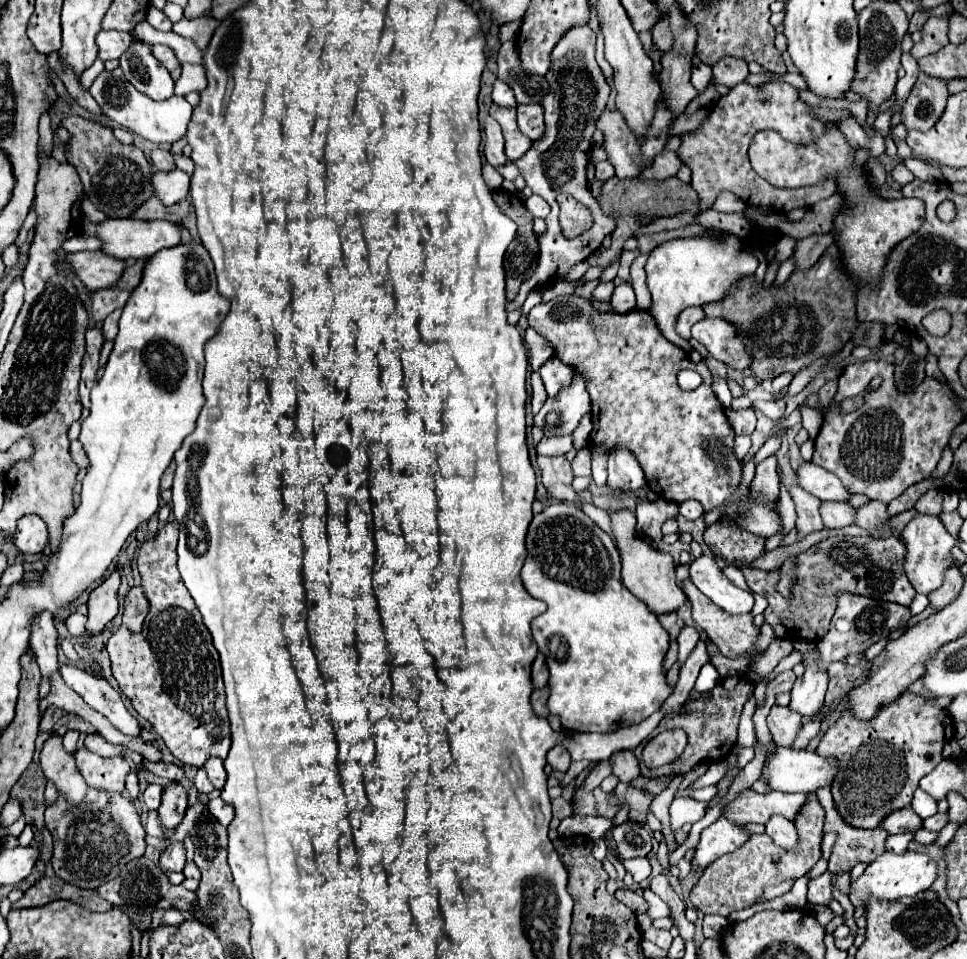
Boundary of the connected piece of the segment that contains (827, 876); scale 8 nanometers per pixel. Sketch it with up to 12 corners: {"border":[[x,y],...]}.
{"border":[[832,874],[808,884],[808,902],[826,906],[832,900]]}

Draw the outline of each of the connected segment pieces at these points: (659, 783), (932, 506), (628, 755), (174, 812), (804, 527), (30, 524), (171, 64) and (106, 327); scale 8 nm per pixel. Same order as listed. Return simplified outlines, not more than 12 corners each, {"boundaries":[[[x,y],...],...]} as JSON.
{"boundaries":[[[675,775],[649,781],[643,789],[657,796]],[[932,488],[916,502],[918,512],[940,514],[942,490]],[[630,750],[612,754],[612,772],[630,784],[640,776],[638,760]],[[166,786],[158,808],[162,826],[176,828],[188,808],[186,788]],[[800,486],[790,488],[796,504],[798,542],[822,530],[820,500]],[[34,514],[18,522],[14,544],[40,554],[48,544],[46,524]],[[152,46],[156,60],[168,70],[178,66],[172,48]],[[114,312],[102,322],[106,340],[116,338],[120,314]]]}

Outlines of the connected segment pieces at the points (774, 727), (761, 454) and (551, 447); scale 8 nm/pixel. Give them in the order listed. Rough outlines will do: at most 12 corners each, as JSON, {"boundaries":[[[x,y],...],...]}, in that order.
{"boundaries":[[[778,704],[766,720],[778,746],[790,746],[802,716]],[[780,434],[766,440],[756,454],[756,464],[780,448]],[[572,434],[544,436],[536,446],[542,456],[560,456],[574,448]]]}

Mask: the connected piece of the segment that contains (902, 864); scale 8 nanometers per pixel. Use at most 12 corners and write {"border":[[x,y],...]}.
{"border":[[884,852],[850,886],[850,902],[898,900],[938,876],[930,854]]}

